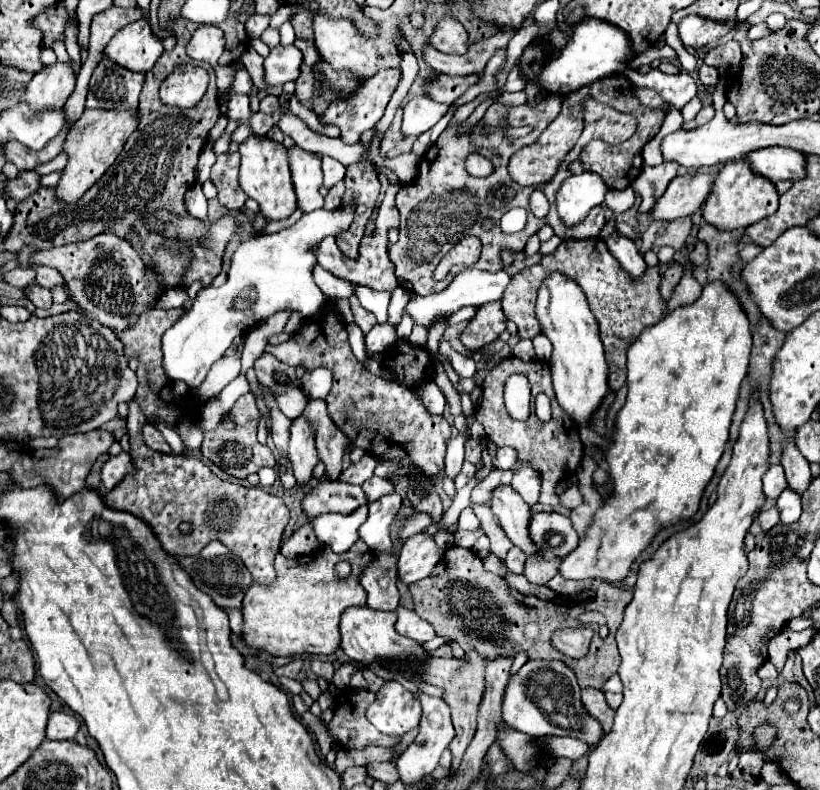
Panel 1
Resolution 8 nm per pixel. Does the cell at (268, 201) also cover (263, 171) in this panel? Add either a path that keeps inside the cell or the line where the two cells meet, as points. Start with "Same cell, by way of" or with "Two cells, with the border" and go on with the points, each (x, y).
Same cell, by way of (271, 197)

